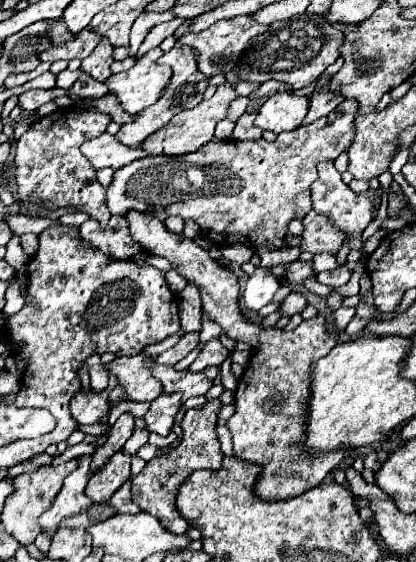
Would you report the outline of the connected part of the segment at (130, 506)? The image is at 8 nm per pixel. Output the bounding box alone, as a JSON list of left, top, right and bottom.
[108,481,142,515]

